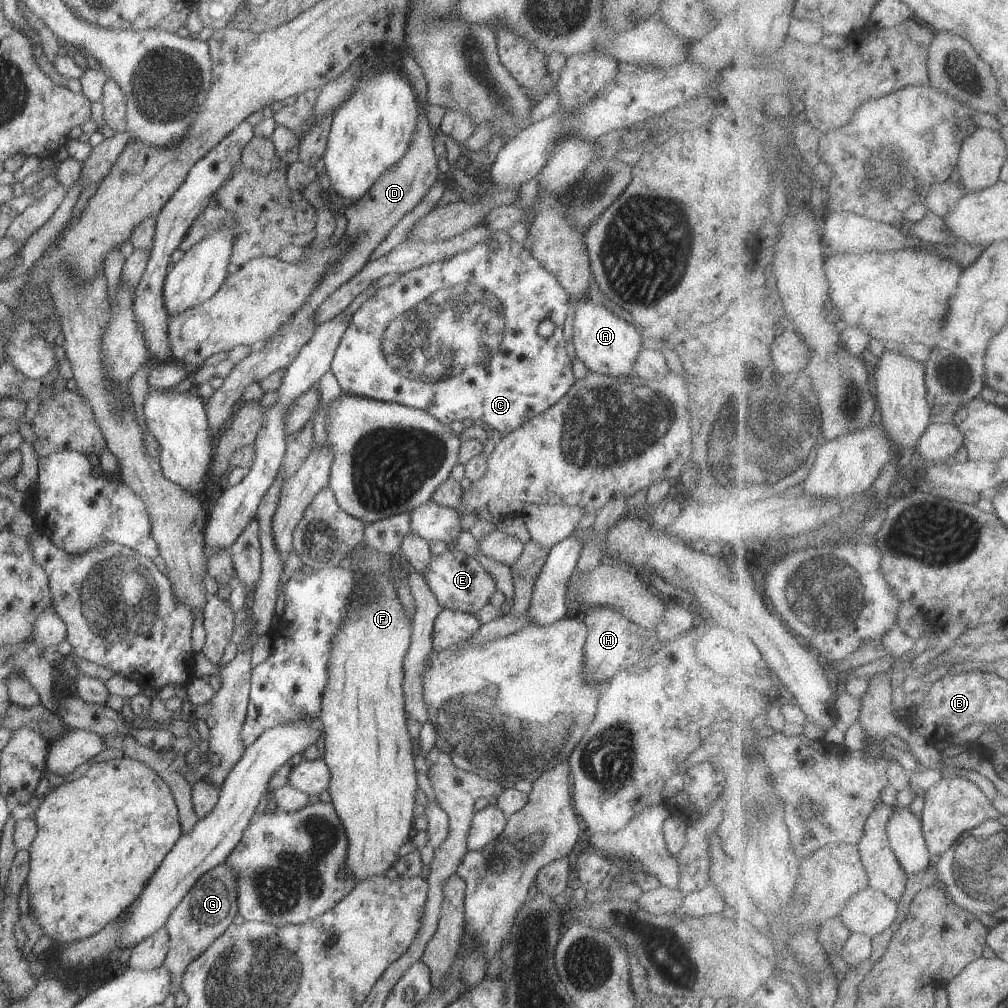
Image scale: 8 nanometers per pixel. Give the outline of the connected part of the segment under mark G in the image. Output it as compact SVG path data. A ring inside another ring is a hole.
M224 861L200 878L196 886L192 886L192 890L168 918L165 928L169 934L168 952L162 965L172 974L172 993L181 988L182 974L188 965L200 954L204 954L204 950L208 950L208 946L228 930L238 912L236 874L228 870L228 864Z

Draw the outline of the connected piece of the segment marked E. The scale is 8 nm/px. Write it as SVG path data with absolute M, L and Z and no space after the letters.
M457 549L448 550L438 556L434 555L432 562L422 572L430 590L436 596L438 604L444 609L462 610L462 612L475 613L489 602L496 584L477 557L469 556Z

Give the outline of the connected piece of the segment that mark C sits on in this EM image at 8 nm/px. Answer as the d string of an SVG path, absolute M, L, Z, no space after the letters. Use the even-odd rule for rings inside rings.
M490 231L490 234L492 234L492 240L496 240L498 244L496 248L493 248L494 250L488 244L478 244L478 246L473 246L472 250L458 252L456 256L452 256L446 262L433 262L428 266L408 271L406 274L401 274L400 278L391 285L379 288L374 296L370 296L359 306L358 310L353 313L352 322L350 322L348 330L344 332L344 338L340 340L340 346L336 348L336 354L331 362L331 374L336 377L342 392L420 409L445 425L450 425L455 420L462 422L468 418L481 421L503 436L520 428L527 420L552 408L574 386L577 381L572 372L575 361L572 361L566 353L567 341L563 331L564 320L572 311L575 300L571 300L566 290L560 286L560 282L546 268L540 266L540 262L530 254L530 250L526 250L522 246L522 243L514 241L507 232ZM544 320L553 323L554 333L552 336L539 335L538 326Z

